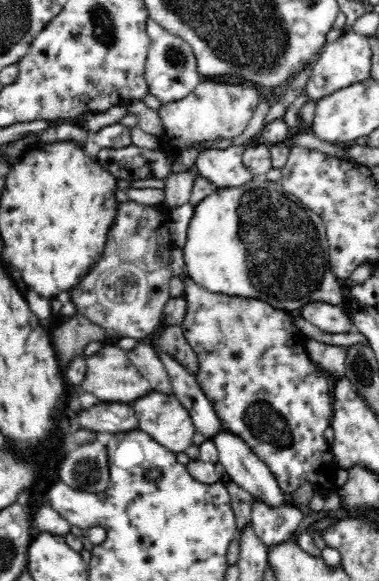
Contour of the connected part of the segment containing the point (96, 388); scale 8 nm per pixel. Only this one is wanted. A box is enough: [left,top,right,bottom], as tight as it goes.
[83,344,152,404]

